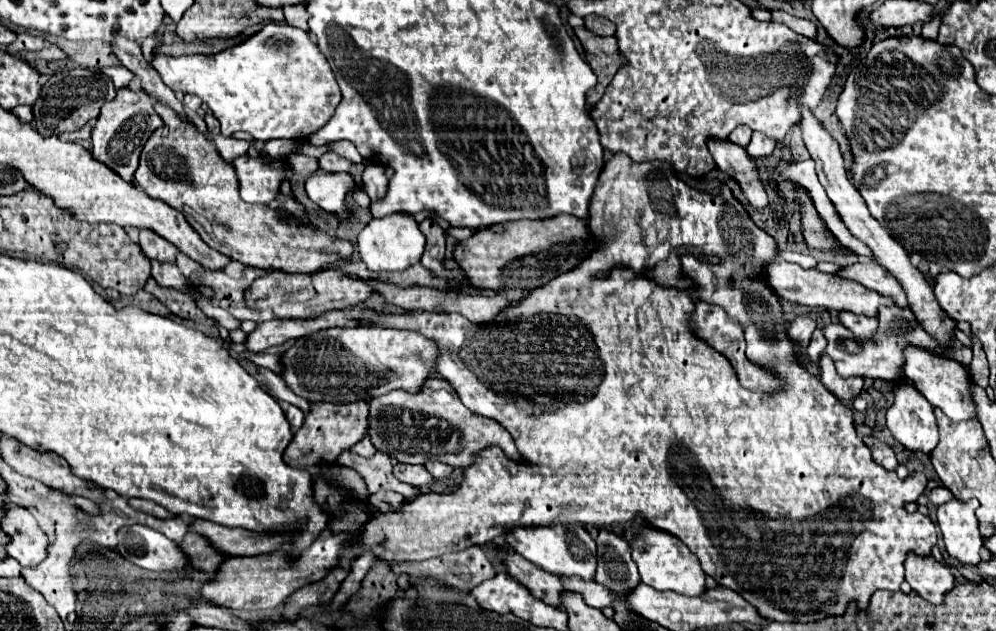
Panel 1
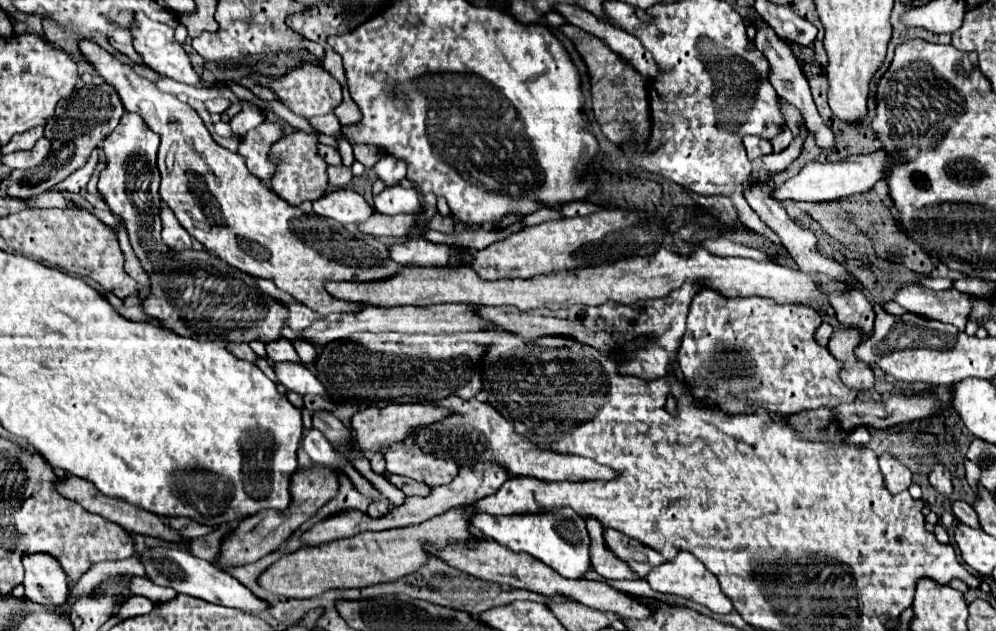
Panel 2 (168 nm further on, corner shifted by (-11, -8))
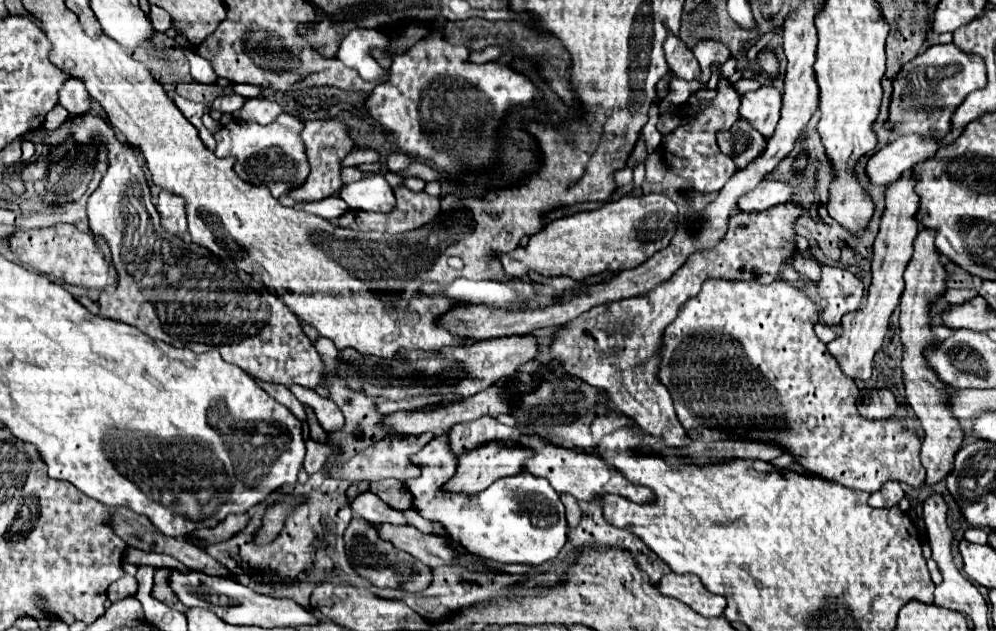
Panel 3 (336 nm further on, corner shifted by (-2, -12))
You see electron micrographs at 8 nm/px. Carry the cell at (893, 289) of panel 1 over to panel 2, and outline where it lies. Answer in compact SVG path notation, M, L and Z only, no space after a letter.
M902 285L894 293L894 301L910 313L926 315L930 319L950 323L958 327L958 331L964 331L972 309L968 295L960 291L954 289L932 291L920 285Z

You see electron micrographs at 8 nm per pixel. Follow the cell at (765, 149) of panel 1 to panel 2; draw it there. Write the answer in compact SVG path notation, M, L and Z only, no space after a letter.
M784 129L778 137L774 137L772 139L772 147L774 147L774 153L780 153L780 151L784 151L784 147L788 147L788 143L792 143L792 133L790 133L790 129Z

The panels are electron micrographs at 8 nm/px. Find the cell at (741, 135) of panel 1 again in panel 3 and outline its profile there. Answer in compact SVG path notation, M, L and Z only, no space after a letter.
M739 119L735 123L735 149L729 153L735 159L737 169L747 167L753 159L757 159L767 149L767 139L755 131L747 119Z

